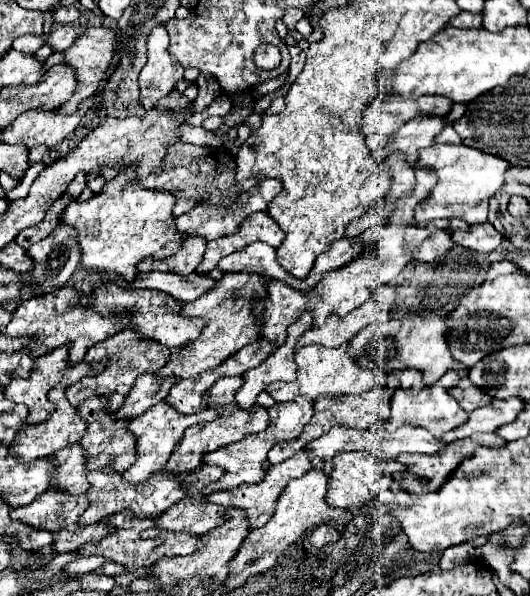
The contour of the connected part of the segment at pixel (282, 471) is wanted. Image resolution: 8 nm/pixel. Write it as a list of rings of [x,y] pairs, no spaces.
[[[300,450],[300,452],[296,452],[296,456],[290,456],[288,460],[270,466],[268,474],[266,474],[266,478],[262,482],[258,482],[258,484],[242,484],[240,488],[232,488],[232,490],[224,490],[224,492],[214,492],[214,494],[208,496],[208,500],[210,502],[216,502],[216,504],[222,504],[226,508],[242,508],[242,510],[246,510],[248,520],[250,520],[250,526],[252,528],[260,528],[260,526],[264,526],[272,518],[272,512],[276,508],[276,502],[278,502],[282,490],[286,488],[288,480],[300,478],[308,470],[312,470],[310,452],[308,450]]]

